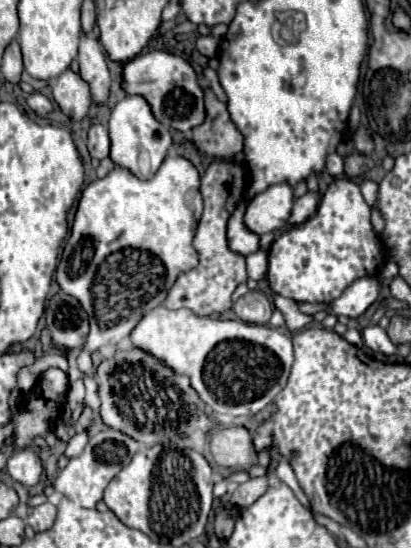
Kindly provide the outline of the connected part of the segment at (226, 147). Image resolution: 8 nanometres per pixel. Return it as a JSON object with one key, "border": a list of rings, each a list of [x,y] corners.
{"border":[[[207,90],[205,92],[205,108],[207,118],[199,128],[193,128],[191,140],[199,148],[213,158],[231,158],[243,152],[243,134],[235,128],[225,102],[217,100],[217,96]]]}

